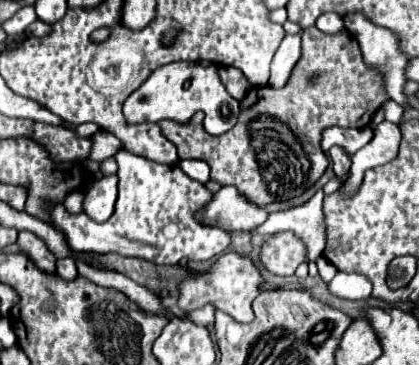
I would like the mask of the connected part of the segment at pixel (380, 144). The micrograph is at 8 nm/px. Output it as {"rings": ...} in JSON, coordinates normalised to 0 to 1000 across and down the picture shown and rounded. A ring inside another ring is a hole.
{"rings":[[[914,329],[900,351],[895,351],[895,373],[890,384],[862,405],[857,416],[842,422],[842,449],[838,449],[838,482],[833,493],[809,515],[809,526],[819,532],[847,532],[857,504],[862,504],[862,477],[885,460],[885,455],[905,455],[919,449],[928,438],[938,438],[947,427],[947,405],[957,389],[957,356],[947,340],[933,340],[924,329]]]}

